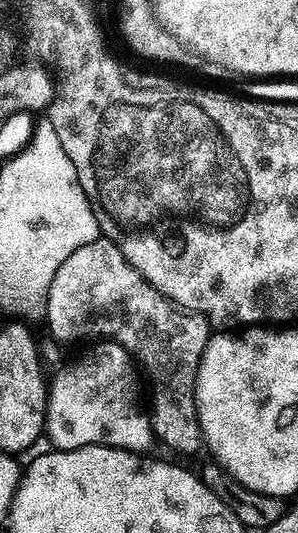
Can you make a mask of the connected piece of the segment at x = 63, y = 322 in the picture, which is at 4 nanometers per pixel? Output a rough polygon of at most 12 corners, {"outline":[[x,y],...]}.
{"outline":[[102,236],[44,295],[57,342],[117,342],[149,381],[154,439],[203,446],[211,337]]}

